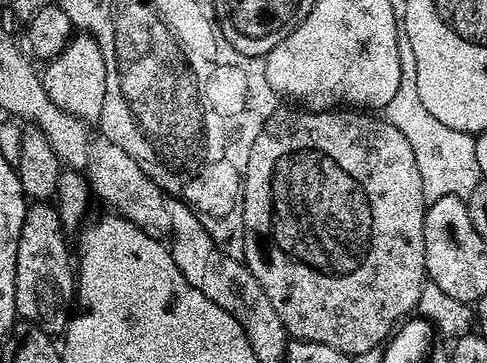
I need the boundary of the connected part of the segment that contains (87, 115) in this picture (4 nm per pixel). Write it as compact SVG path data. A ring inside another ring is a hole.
M88 33L74 34L73 38L69 40L69 44L63 49L63 53L48 60L46 67L49 68L43 71L45 92L47 97L51 97L51 101L55 101L55 105L59 105L59 109L71 113L71 117L76 119L100 120L103 113L103 97L107 93L107 65L99 45L94 41L92 35Z

